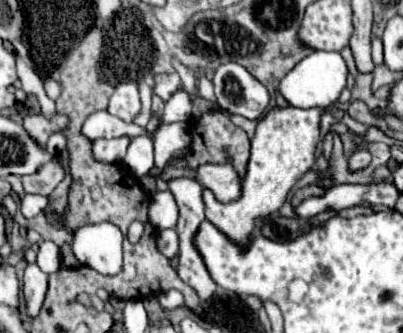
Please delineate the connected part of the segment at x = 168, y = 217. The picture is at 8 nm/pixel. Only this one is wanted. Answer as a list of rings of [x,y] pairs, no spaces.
[[[157,191],[151,197],[149,203],[149,221],[151,225],[161,231],[161,229],[171,229],[177,225],[177,203],[173,201],[173,195],[169,191]]]

